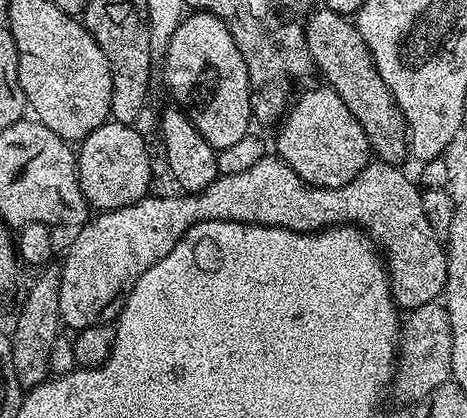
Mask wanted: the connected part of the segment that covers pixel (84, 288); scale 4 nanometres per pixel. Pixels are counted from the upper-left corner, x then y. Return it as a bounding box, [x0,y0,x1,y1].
[60,156,448,331]

